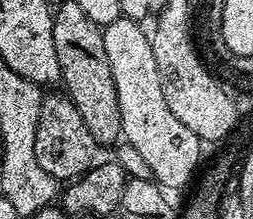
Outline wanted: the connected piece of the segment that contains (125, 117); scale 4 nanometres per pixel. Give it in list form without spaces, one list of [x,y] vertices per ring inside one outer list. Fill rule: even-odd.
[[[117,18],[102,31],[104,49],[108,52],[108,64],[112,64],[112,80],[116,80],[122,138],[130,142],[148,168],[152,168],[154,181],[173,192],[181,186],[191,185],[204,146],[196,135],[180,124],[180,120],[176,120],[176,116],[172,116],[172,108],[168,108],[168,100],[164,100],[164,88],[160,88],[160,68],[156,68],[156,56],[152,56],[151,35],[147,31],[145,34],[142,28],[131,18]]]

